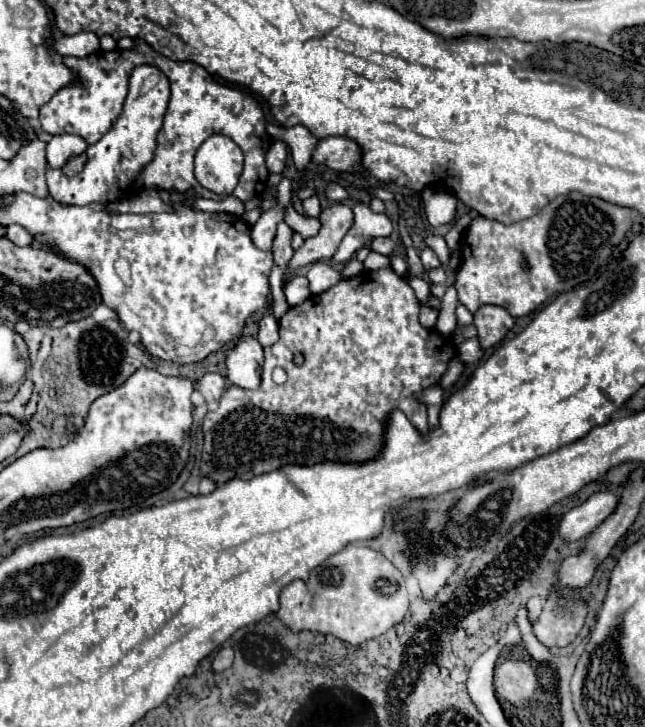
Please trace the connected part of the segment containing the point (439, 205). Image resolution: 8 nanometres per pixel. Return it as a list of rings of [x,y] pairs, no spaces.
[[[427,187],[421,195],[423,205],[425,205],[425,213],[427,213],[427,221],[433,227],[451,223],[455,217],[455,209],[457,209],[457,197],[449,195],[445,191],[435,191],[431,187]]]

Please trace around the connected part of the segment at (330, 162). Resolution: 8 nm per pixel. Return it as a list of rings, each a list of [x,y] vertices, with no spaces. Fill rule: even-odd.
[[[345,137],[319,139],[313,151],[313,161],[323,163],[333,171],[363,171],[361,161],[357,161],[357,145]]]

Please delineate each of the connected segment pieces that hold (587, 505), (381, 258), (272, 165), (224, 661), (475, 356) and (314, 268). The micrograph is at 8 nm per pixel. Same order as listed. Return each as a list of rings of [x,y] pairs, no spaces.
[[[611,491],[593,493],[585,503],[573,507],[562,516],[558,525],[561,539],[569,543],[587,537],[593,529],[597,529],[597,525],[601,525],[601,521],[605,521],[605,517],[609,517],[609,513],[613,513],[615,507],[617,495]]]
[[[371,251],[369,253],[369,257],[365,259],[365,269],[383,269],[383,267],[389,267],[389,257],[385,257],[385,255],[379,255],[379,253],[375,253],[375,251]]]
[[[273,141],[271,149],[269,149],[267,155],[265,155],[269,173],[281,173],[281,171],[285,169],[285,159],[287,159],[285,153],[287,153],[287,151],[285,151],[285,143],[283,143],[283,141]]]
[[[221,647],[215,655],[213,655],[213,661],[211,661],[211,669],[215,673],[221,673],[225,671],[227,667],[231,667],[233,663],[233,649],[231,647]]]
[[[467,339],[457,347],[457,357],[463,363],[477,363],[483,357],[483,349],[477,345],[477,339]]]
[[[317,261],[307,271],[307,279],[311,283],[311,291],[317,295],[317,293],[323,293],[325,289],[337,285],[343,279],[343,275],[333,265],[329,265],[325,261]]]

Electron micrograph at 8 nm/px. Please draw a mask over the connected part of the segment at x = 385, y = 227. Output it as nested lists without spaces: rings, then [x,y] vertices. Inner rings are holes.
[[[357,203],[353,207],[353,213],[355,213],[355,223],[349,229],[349,233],[343,237],[335,257],[331,259],[333,263],[347,263],[361,249],[361,245],[373,239],[373,235],[389,237],[393,231],[393,225],[387,215],[371,213],[371,209],[363,203]]]

